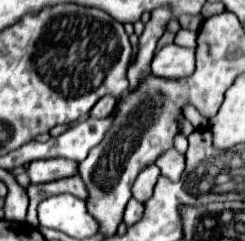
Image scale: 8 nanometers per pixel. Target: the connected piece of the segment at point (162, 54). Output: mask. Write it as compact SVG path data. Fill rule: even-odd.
M167 44L155 52L151 72L157 78L167 80L189 78L195 72L195 50L187 50L177 44Z

